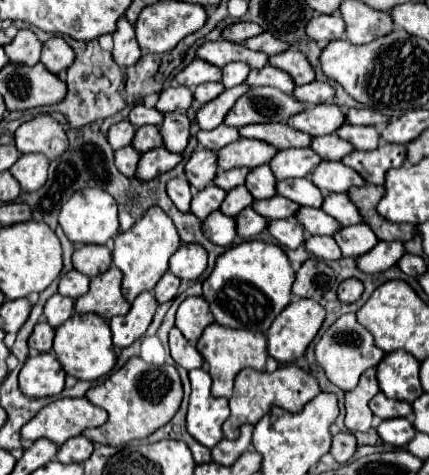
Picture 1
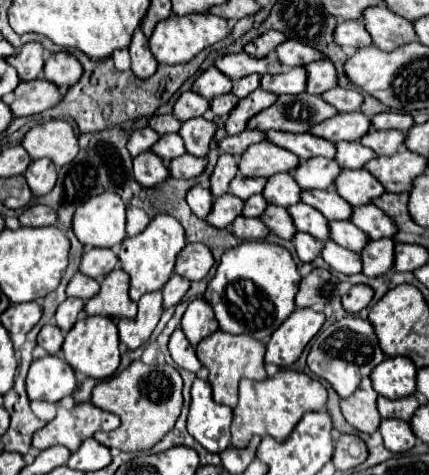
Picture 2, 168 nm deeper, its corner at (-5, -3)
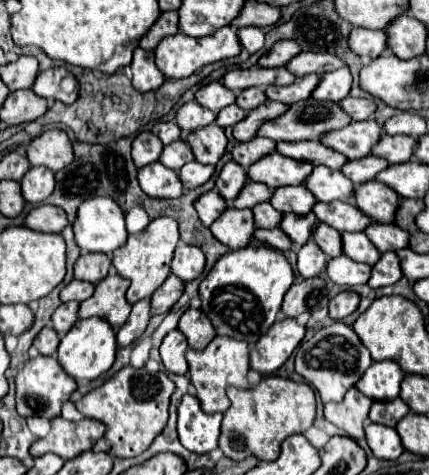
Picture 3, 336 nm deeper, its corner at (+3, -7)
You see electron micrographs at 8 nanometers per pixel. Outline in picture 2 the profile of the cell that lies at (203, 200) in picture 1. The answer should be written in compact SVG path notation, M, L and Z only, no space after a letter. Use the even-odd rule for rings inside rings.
M222 195L220 199L214 201L212 207L212 215L208 215L208 223L218 227L218 229L228 229L236 217L242 215L244 209L244 201L236 199L234 195Z

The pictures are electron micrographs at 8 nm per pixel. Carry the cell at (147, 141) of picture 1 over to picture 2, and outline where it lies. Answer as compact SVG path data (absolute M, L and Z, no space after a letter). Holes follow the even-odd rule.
M172 133L172 135L162 135L160 141L156 143L156 147L152 147L152 151L156 155L160 155L164 161L172 161L176 157L182 157L186 153L184 149L184 141L180 135Z

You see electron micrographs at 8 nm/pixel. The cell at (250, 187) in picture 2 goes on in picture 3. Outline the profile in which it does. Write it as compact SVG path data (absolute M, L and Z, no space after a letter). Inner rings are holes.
M248 181L244 185L244 191L240 191L240 195L234 199L234 207L238 209L252 209L254 205L268 201L272 195L272 191L264 185L264 183L256 183L256 181Z

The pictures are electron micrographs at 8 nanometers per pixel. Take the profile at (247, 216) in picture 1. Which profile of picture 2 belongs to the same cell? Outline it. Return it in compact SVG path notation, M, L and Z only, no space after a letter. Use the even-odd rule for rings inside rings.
M268 205L268 211L260 217L274 235L282 237L282 239L294 239L296 235L296 227L292 223L292 217L288 213L286 207L278 207L278 205Z

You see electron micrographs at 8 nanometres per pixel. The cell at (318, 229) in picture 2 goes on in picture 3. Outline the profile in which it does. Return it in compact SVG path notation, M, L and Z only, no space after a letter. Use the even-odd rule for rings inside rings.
M318 223L316 231L312 233L314 243L328 255L328 257L336 257L342 253L342 239L340 233L332 227L328 227L326 223Z

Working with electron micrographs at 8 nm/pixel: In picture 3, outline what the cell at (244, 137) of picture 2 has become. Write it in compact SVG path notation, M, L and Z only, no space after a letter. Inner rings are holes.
M256 137L256 139L250 139L248 143L236 143L232 149L232 159L240 163L244 169L248 169L254 161L272 153L274 149L276 149L276 143L272 139Z

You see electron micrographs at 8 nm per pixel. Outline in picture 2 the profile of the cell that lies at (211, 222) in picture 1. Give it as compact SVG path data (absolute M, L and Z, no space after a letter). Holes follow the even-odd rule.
M240 217L236 223L232 223L232 233L238 239L266 239L270 235L270 229L260 219Z

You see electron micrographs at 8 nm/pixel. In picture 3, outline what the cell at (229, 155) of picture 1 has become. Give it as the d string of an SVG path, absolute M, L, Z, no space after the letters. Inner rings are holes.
M274 151L272 155L264 155L264 159L258 159L248 167L248 179L266 183L270 189L282 187L282 185L300 185L310 175L312 165L296 159L288 159Z

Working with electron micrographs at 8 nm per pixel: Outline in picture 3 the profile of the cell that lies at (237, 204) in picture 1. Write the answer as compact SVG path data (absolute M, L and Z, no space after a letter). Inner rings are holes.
M258 203L254 209L254 223L256 227L264 227L264 229L274 229L278 227L280 219L282 219L282 213L278 213L270 203Z

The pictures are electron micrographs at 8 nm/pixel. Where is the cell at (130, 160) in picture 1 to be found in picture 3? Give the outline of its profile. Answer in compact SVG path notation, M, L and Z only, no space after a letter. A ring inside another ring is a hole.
M150 163L138 169L138 183L142 191L150 197L178 197L182 195L182 183L176 171L164 167L162 163Z

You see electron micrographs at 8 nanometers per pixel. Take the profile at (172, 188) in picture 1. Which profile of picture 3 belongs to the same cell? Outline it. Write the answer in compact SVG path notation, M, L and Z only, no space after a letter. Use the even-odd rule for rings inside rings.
M208 191L204 195L200 195L200 199L196 199L196 211L200 221L210 227L212 221L226 209L226 201L216 193L216 191Z

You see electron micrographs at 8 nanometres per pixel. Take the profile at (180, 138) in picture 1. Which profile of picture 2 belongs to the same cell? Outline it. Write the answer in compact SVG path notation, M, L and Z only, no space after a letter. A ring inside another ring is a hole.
M196 117L182 123L180 137L184 139L186 151L192 153L194 157L206 157L210 149L210 141L216 135L216 129L218 125L214 121L206 121L204 117Z

